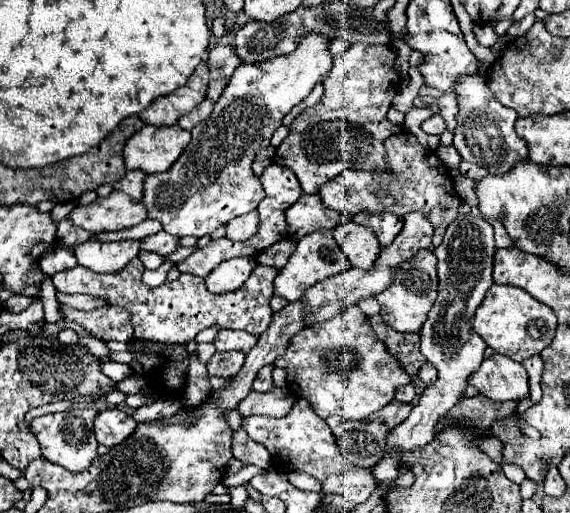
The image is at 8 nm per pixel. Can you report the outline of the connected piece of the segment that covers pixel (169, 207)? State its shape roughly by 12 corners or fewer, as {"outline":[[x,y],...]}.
{"outline":[[327,38],[241,64],[149,218],[201,238],[263,200],[255,154],[323,82]]}

